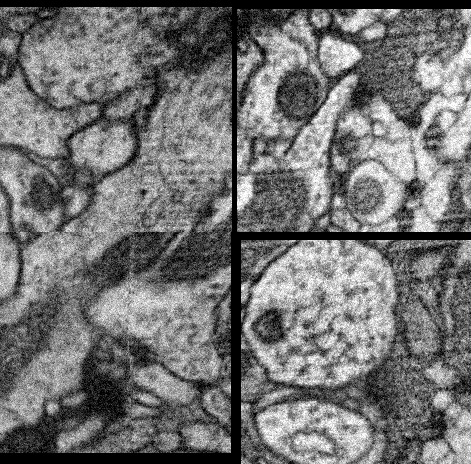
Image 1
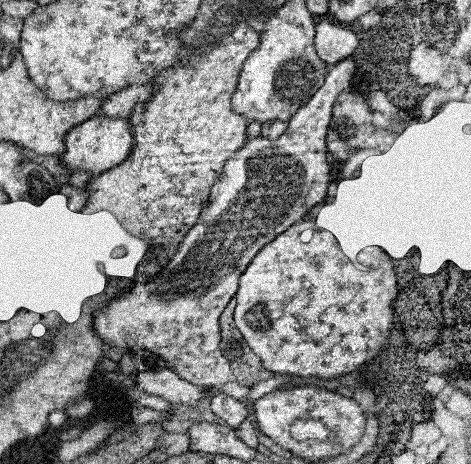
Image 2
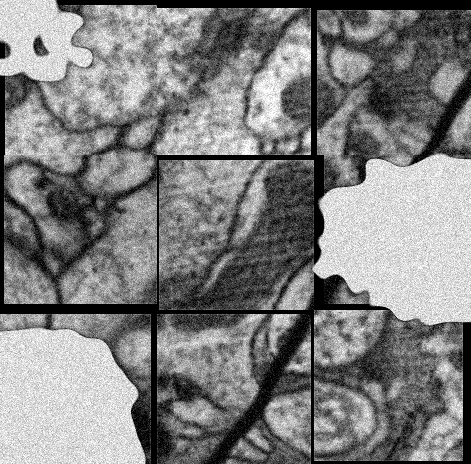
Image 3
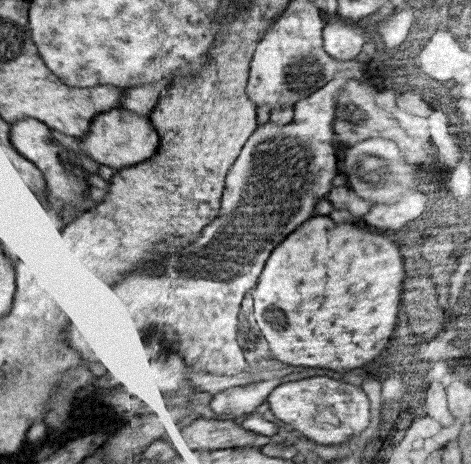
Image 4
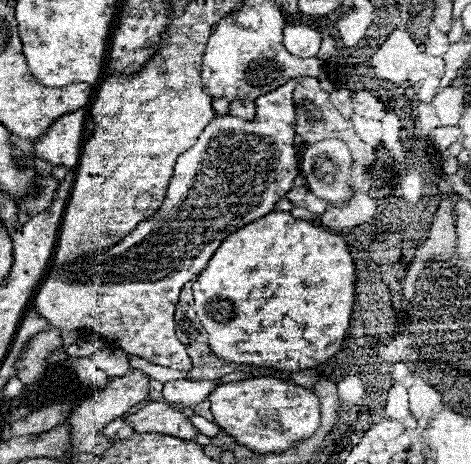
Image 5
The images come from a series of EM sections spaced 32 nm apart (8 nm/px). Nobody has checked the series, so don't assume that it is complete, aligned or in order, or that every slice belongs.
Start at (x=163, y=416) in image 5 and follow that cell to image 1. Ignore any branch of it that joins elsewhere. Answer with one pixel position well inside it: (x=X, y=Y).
(x=196, y=436)

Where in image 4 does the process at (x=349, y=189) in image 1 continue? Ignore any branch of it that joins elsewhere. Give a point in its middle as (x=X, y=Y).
(x=377, y=173)

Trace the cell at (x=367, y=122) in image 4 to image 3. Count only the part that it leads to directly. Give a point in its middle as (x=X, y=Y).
(x=372, y=147)

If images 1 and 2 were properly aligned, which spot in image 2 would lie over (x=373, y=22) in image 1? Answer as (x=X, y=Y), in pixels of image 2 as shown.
(x=369, y=11)

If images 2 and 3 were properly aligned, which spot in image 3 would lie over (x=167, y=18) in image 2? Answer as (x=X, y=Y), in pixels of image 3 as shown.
(x=171, y=43)

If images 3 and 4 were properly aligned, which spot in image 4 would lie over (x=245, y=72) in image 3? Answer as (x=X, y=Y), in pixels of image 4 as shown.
(x=251, y=43)

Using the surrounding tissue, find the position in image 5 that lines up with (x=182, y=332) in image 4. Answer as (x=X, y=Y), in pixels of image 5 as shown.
(x=119, y=334)

